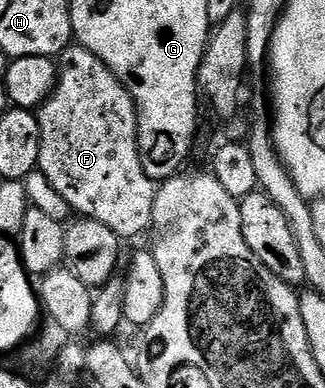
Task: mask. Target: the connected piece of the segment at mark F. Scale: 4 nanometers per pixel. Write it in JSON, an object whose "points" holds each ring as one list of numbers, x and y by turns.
{"points":[[78,45,68,47,61,56,61,70,58,72,58,83,55,86,55,90,38,108,37,116,40,125,40,159,37,169,41,173,45,173,45,177,49,177,49,185,53,185,53,189,57,189,57,193,61,193,61,197,65,197,65,201,69,201,72,212,78,213,85,219,101,221,101,225,107,225,109,229,113,229,113,233,117,233,120,240,123,241,133,238,134,235,141,234,146,227,148,230,152,226,151,218,155,212,157,183,156,180,147,176,145,169,141,165,139,114,135,112,135,102,131,99,131,94,123,88,119,78,100,59,93,57,93,53,89,53]]}

